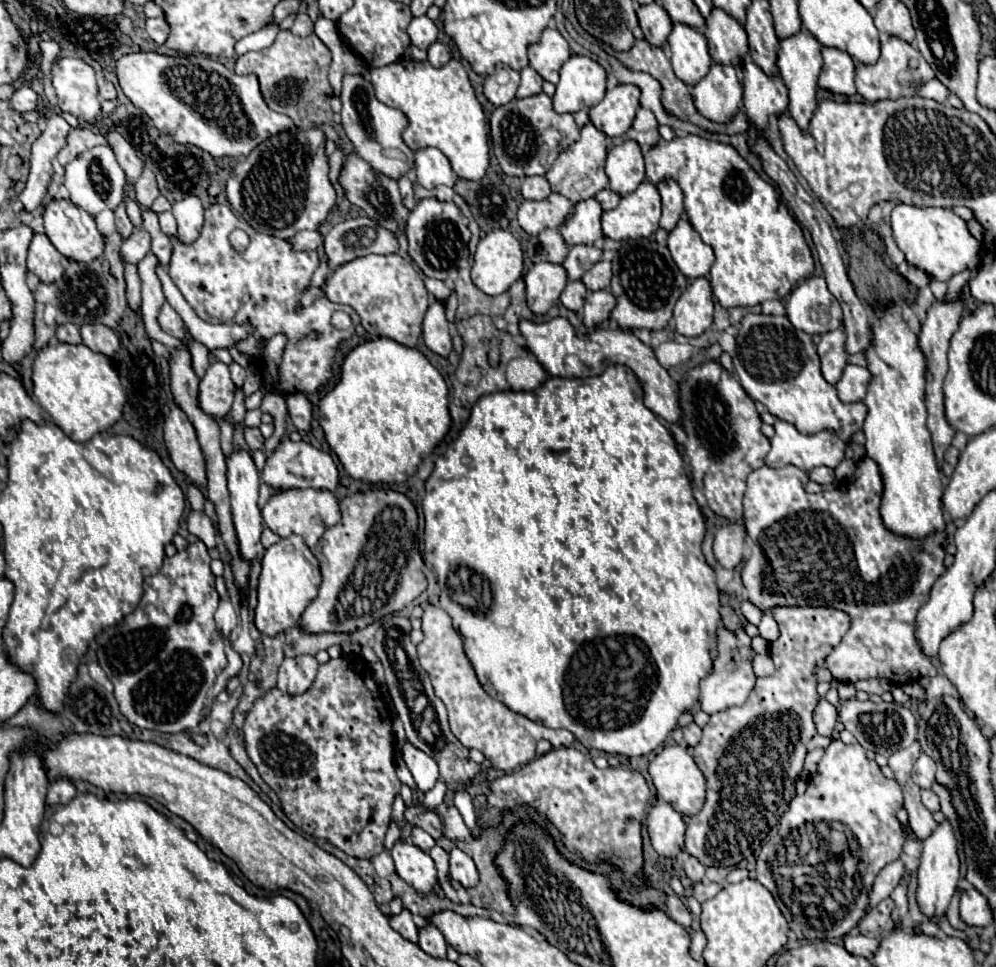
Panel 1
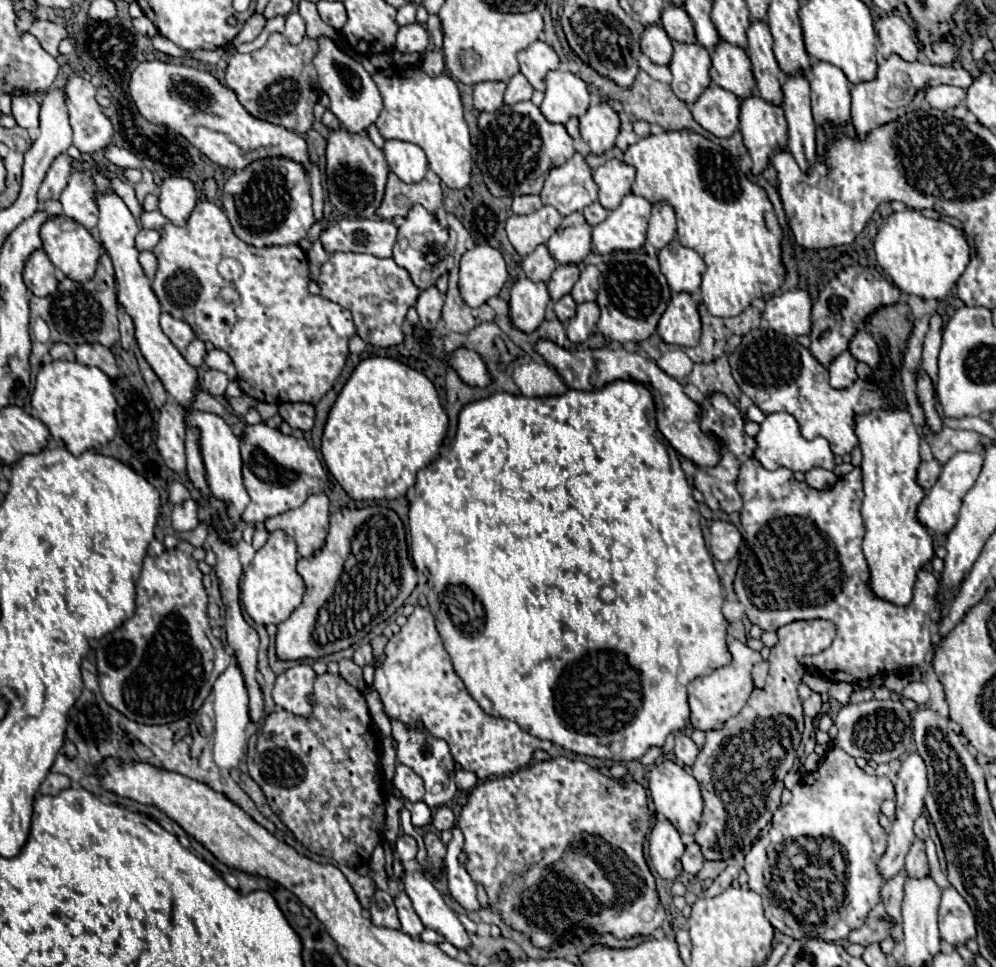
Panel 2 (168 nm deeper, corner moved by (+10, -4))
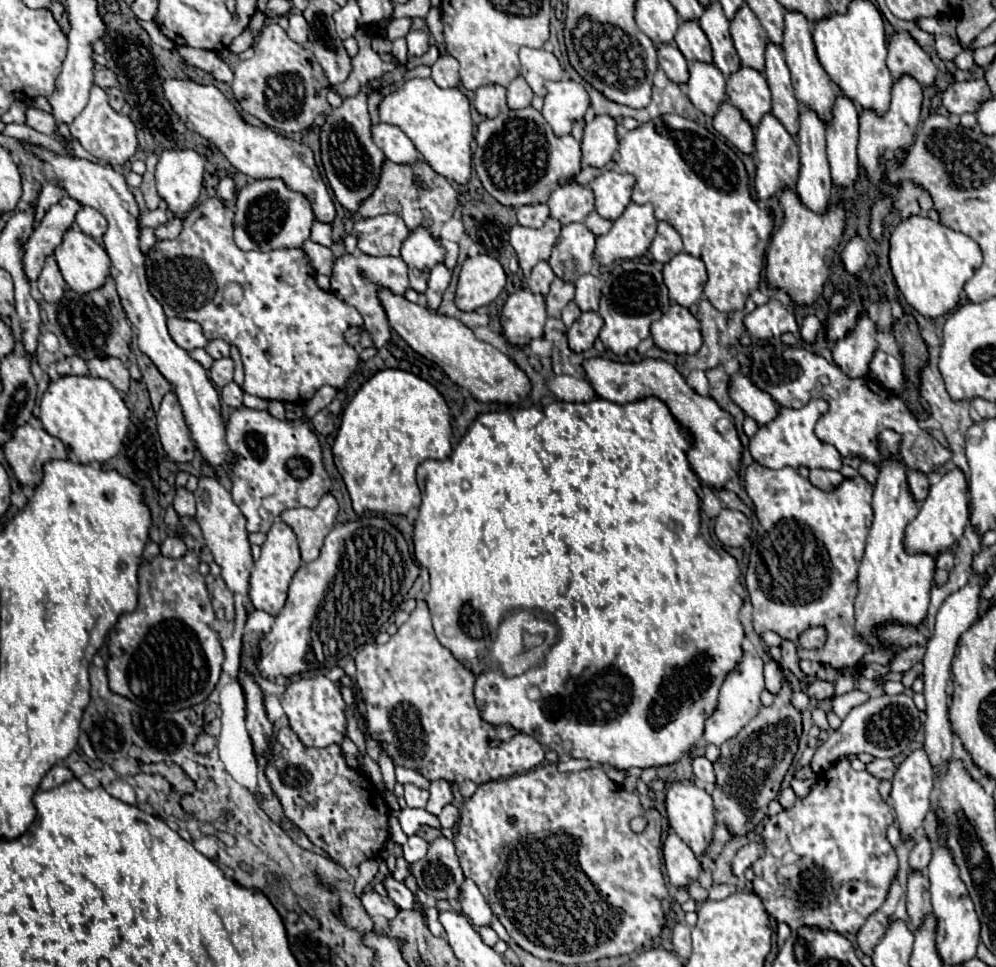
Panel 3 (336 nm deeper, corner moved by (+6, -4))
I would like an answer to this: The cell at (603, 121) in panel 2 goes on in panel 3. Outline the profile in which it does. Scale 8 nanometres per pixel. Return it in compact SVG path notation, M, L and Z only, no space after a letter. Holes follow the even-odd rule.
M596 116L592 122L586 124L582 138L582 160L588 166L606 166L616 150L616 122L610 116Z

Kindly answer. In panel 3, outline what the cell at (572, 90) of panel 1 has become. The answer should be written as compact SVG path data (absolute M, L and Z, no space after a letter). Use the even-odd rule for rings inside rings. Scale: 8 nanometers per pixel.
M572 80L546 82L542 116L552 126L556 136L570 134L572 124L584 118L588 106L590 106L590 98L580 84Z

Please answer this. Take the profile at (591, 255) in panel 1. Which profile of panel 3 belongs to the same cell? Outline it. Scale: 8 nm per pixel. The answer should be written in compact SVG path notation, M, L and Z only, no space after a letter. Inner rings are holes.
M556 278L550 286L550 294L546 296L546 308L550 318L560 318L562 308L574 300L574 284L568 284L560 278Z

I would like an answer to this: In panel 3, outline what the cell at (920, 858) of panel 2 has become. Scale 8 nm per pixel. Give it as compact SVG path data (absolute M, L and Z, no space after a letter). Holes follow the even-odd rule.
M922 872L910 874L908 878L908 916L916 928L918 924L922 924L922 916L926 916L926 912L932 912L928 888L930 888L930 882L926 874Z

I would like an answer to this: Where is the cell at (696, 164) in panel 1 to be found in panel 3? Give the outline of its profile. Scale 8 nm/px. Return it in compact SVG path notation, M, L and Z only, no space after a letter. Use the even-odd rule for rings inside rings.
M660 116L630 130L618 146L620 160L618 170L632 174L636 186L632 202L652 202L656 208L656 220L664 220L682 236L684 250L698 256L708 270L704 294L720 312L734 312L744 308L744 302L752 290L758 288L764 268L764 252L772 234L770 210L760 210L748 192L748 174L736 152L704 126L684 116Z

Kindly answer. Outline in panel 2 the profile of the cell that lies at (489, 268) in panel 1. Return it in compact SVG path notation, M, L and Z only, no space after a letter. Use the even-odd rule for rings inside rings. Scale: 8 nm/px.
M478 244L460 260L460 294L472 308L498 296L508 280L506 262L500 250L490 244Z

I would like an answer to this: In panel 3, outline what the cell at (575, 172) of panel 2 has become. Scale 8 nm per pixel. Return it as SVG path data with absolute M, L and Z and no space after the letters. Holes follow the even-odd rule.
M572 180L550 194L548 208L550 216L554 216L562 226L584 222L584 218L594 212L594 194L590 188L584 188Z

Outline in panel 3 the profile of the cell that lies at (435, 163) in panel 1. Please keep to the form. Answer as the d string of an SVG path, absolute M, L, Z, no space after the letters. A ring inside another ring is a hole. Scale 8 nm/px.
M372 124L372 140L392 162L412 164L418 160L418 150L414 148L412 140L394 124Z

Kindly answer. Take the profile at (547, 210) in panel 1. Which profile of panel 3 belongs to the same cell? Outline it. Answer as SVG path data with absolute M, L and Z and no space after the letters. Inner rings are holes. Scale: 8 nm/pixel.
M548 218L546 224L538 230L524 228L520 224L516 224L510 230L510 244L518 254L518 262L520 262L520 268L524 272L524 278L530 276L532 268L538 262L550 258L550 252L560 236L560 228L562 226L558 220Z

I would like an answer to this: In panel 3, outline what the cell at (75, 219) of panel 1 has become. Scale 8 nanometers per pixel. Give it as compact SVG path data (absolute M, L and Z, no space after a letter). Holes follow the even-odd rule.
M74 228L64 234L54 256L66 284L78 294L98 290L110 274L110 258L106 256L106 250L88 234Z

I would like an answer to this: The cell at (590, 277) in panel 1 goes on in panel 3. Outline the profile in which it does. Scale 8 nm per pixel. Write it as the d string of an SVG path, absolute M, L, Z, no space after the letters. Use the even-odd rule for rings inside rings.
M584 274L580 276L576 282L576 298L574 302L580 306L582 312L598 312L598 302L600 302L600 288L602 288L602 280L592 276L592 274Z

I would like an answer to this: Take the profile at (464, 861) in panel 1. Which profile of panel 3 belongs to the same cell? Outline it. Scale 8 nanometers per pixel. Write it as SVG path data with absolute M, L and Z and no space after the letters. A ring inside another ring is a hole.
M466 878L466 882L462 884L462 892L460 892L460 904L462 904L462 912L470 918L470 922L474 926L490 926L492 924L492 910L488 908L484 896L480 894L478 886Z

